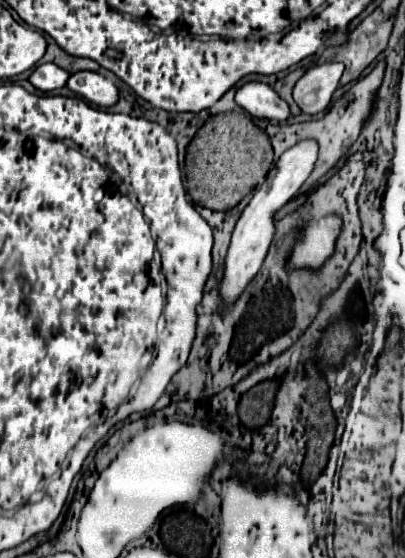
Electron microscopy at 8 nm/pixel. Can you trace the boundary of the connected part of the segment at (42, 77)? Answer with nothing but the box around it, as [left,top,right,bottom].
[30,64,68,92]

